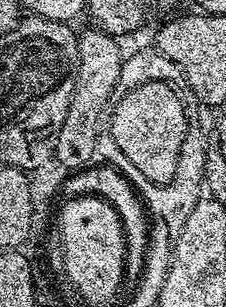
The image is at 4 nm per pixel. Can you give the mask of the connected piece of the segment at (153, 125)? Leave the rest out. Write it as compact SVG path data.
M143 82L129 91L110 115L113 141L139 173L155 184L167 184L178 174L187 132L187 114L171 84Z

